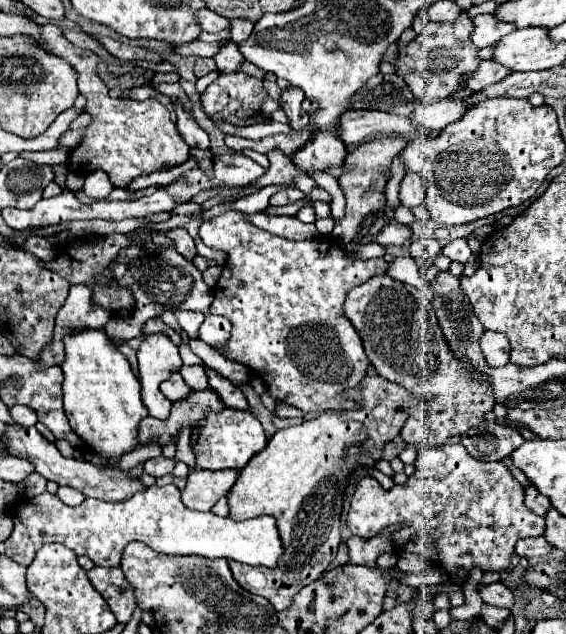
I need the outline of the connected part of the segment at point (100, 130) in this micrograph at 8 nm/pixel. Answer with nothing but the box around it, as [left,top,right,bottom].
[32,24,190,188]

